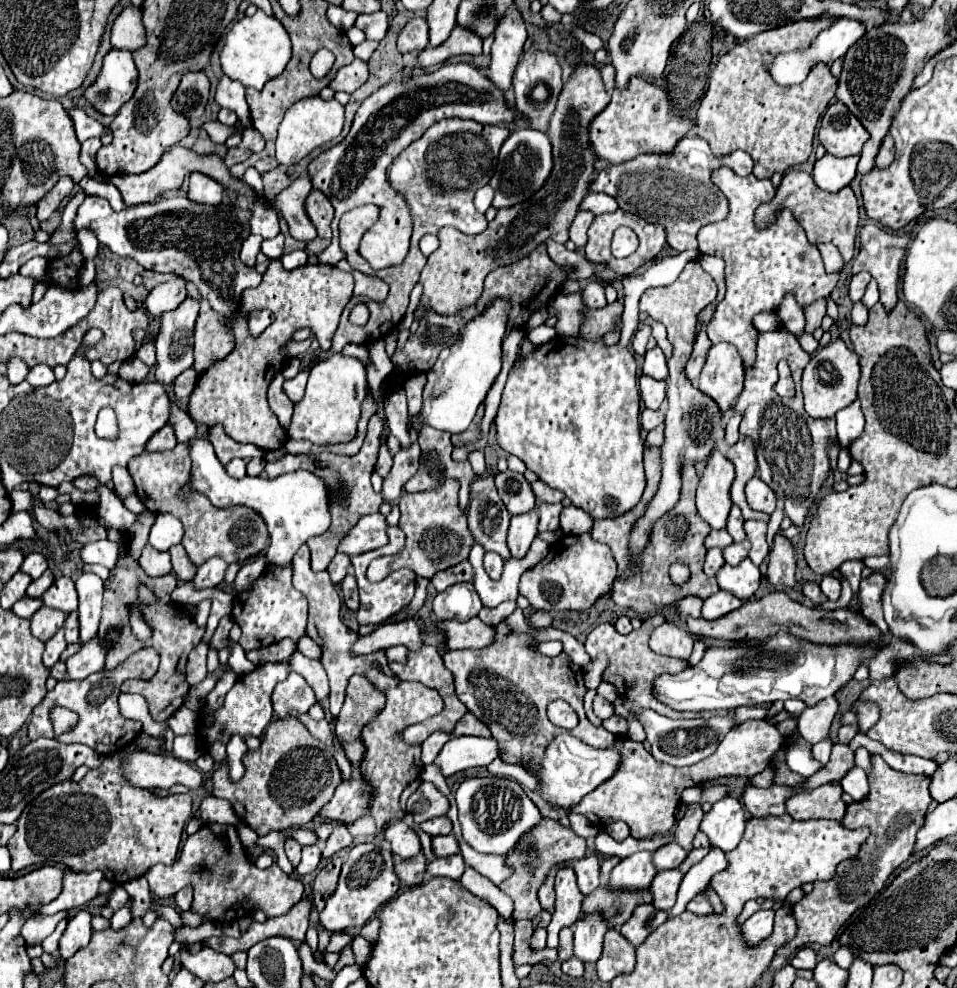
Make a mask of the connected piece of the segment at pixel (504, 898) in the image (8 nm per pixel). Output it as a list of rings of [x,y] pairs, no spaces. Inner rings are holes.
[[[465,868],[465,874],[461,878],[461,884],[475,896],[487,900],[491,906],[497,908],[497,912],[503,916],[503,918],[511,918],[511,912],[513,912],[513,904],[511,904],[511,898],[507,894],[503,894],[489,878],[481,876],[479,872],[475,872],[473,868]]]

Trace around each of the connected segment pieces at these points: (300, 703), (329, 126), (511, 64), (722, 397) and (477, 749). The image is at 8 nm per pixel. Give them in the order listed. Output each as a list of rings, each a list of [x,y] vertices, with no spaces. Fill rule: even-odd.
[[[289,674],[285,682],[279,682],[273,692],[273,708],[277,718],[289,718],[291,712],[305,714],[315,704],[315,694],[301,674]]]
[[[315,96],[295,102],[285,114],[283,122],[279,124],[279,136],[275,142],[277,162],[283,166],[301,162],[309,152],[337,138],[341,134],[341,128],[343,128],[343,106],[337,100],[321,100],[319,96]]]
[[[515,6],[507,10],[507,16],[499,22],[495,30],[495,42],[491,48],[491,64],[487,70],[487,78],[501,90],[507,92],[511,88],[513,72],[523,56],[523,46],[527,40],[525,22]]]
[[[715,344],[707,354],[707,362],[699,376],[699,388],[707,392],[725,412],[743,390],[743,362],[731,344]]]
[[[451,736],[451,740],[437,754],[435,764],[441,768],[443,776],[449,778],[455,772],[489,766],[497,758],[495,738],[477,738],[477,736]]]

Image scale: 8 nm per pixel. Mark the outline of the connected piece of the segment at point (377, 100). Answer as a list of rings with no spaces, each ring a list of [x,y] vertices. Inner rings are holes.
[[[445,64],[431,74],[413,76],[409,80],[393,80],[373,92],[359,106],[347,138],[321,152],[307,166],[313,188],[327,194],[335,208],[331,246],[319,254],[319,262],[335,266],[343,258],[343,250],[339,248],[339,218],[363,204],[375,204],[381,208],[381,216],[363,236],[359,254],[363,254],[375,270],[403,264],[409,252],[411,214],[403,196],[387,184],[387,168],[411,142],[419,140],[429,126],[443,118],[463,118],[479,124],[509,124],[517,118],[517,112],[507,110],[503,94],[495,92],[491,82],[471,64]],[[315,166],[319,168],[315,170]]]

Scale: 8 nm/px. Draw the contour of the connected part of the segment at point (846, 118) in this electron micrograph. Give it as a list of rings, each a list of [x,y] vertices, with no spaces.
[[[835,102],[827,108],[819,128],[819,140],[825,150],[833,156],[859,154],[869,132],[853,116],[853,112],[843,104]]]

